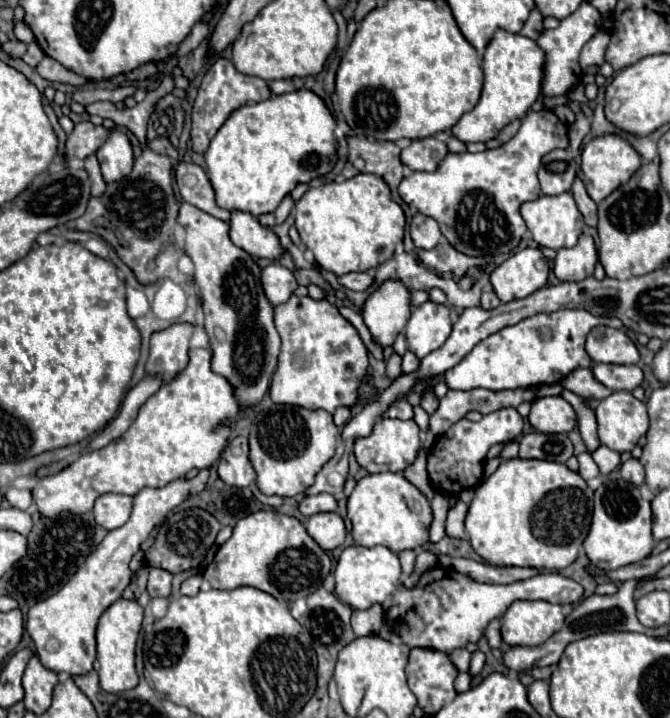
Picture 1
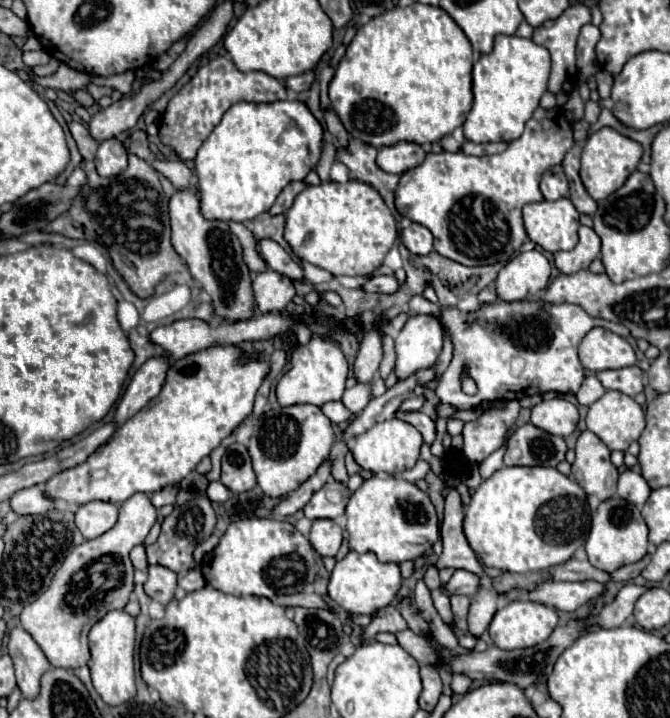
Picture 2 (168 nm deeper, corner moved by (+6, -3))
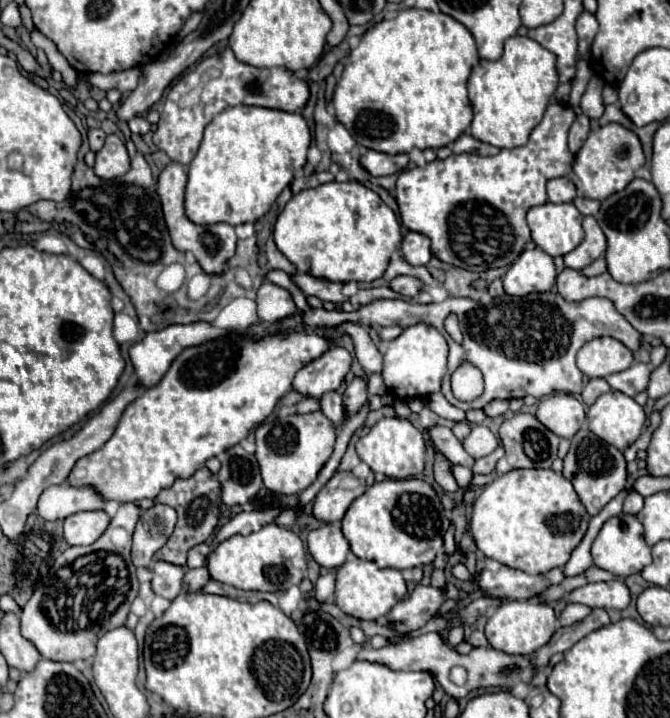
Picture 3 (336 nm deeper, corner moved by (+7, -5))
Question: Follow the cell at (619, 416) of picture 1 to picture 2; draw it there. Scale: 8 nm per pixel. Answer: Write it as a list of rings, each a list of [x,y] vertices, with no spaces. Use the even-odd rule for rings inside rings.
[[[606,391],[586,415],[588,429],[612,451],[626,451],[646,427],[642,407],[620,391]]]

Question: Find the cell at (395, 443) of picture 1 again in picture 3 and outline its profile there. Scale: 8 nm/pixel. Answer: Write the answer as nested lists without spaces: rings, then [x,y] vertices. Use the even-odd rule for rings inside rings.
[[[385,417],[371,427],[367,435],[357,441],[357,455],[365,461],[375,473],[383,473],[385,477],[405,479],[415,477],[423,471],[425,465],[425,439],[419,429],[411,425],[411,421],[401,417]]]

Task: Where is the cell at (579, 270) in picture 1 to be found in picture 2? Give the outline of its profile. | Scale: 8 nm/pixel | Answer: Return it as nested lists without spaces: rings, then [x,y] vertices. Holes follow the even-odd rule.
[[[580,227],[578,231],[580,243],[572,251],[558,251],[554,253],[554,261],[558,271],[562,273],[576,273],[580,269],[588,269],[588,265],[600,255],[600,237],[592,227]]]

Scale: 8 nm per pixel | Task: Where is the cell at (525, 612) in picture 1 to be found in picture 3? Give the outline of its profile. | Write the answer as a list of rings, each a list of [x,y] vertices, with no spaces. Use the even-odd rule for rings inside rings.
[[[507,601],[499,609],[495,609],[495,613],[487,619],[485,637],[489,639],[491,647],[505,651],[507,655],[531,655],[551,639],[555,629],[557,629],[557,617],[553,607],[549,607],[547,603]]]

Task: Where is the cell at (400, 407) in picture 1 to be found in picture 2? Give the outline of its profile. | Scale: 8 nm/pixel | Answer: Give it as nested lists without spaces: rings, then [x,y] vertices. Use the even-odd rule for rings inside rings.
[[[398,411],[398,419],[412,423],[422,433],[426,445],[432,445],[434,443],[434,439],[436,439],[436,425],[434,425],[434,421],[428,415],[424,415],[422,411],[412,411],[412,413]]]

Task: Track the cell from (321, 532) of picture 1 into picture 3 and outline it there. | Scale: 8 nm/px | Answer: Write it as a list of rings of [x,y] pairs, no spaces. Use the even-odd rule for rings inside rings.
[[[325,523],[319,529],[311,531],[307,543],[313,559],[321,567],[327,567],[328,571],[343,565],[349,555],[349,543],[337,523]]]

